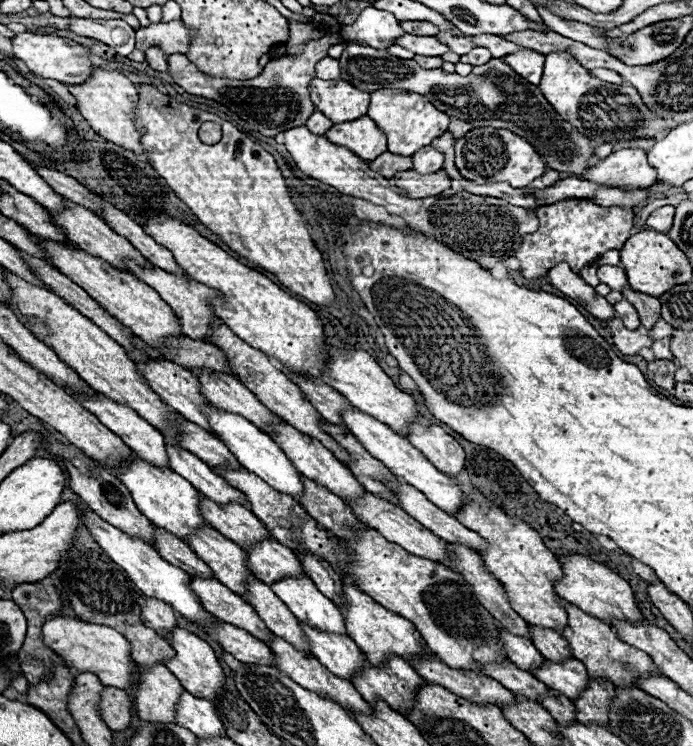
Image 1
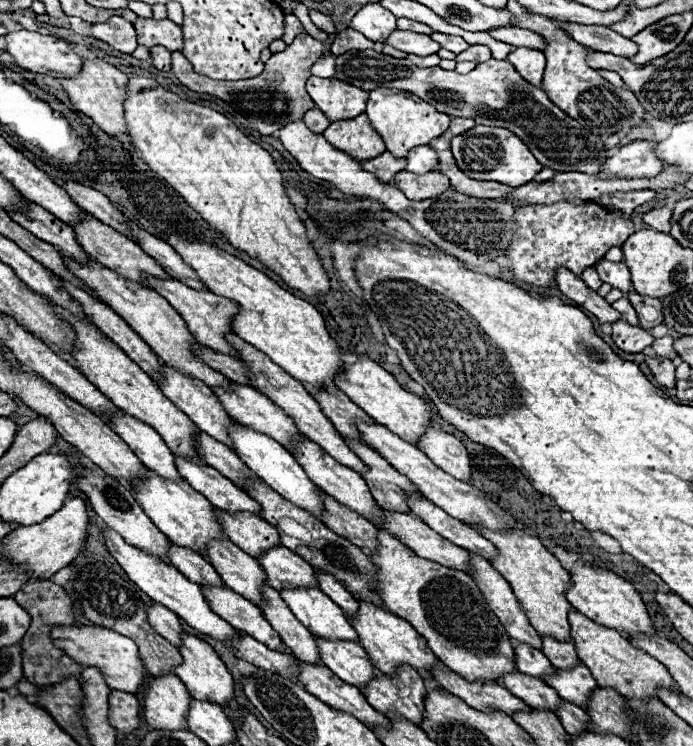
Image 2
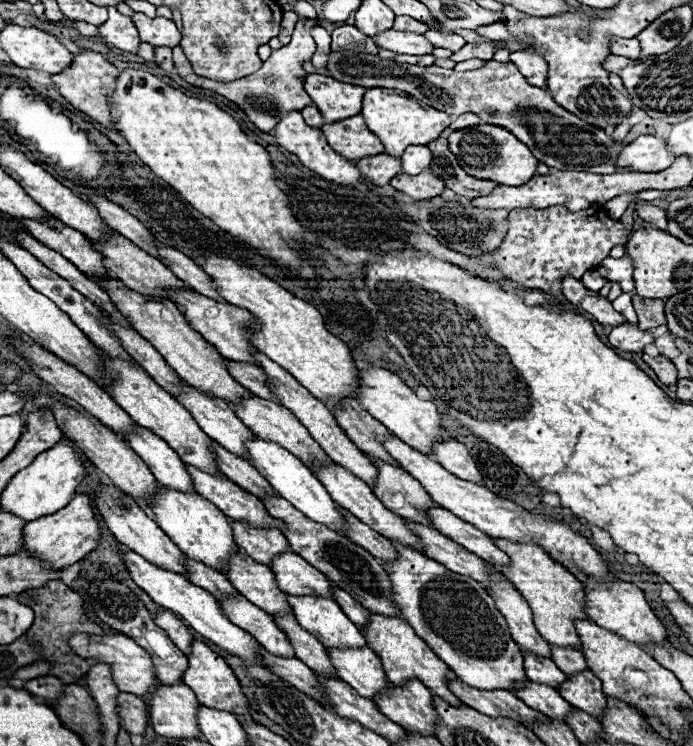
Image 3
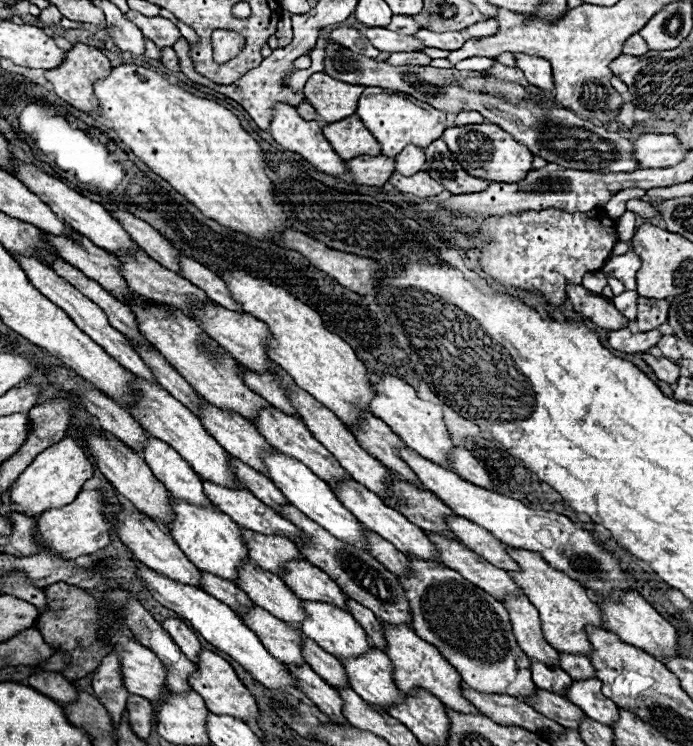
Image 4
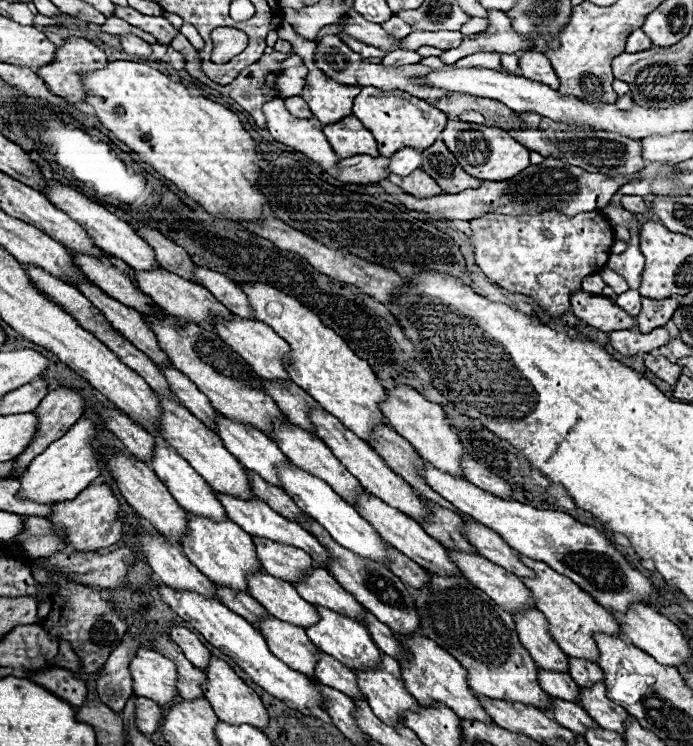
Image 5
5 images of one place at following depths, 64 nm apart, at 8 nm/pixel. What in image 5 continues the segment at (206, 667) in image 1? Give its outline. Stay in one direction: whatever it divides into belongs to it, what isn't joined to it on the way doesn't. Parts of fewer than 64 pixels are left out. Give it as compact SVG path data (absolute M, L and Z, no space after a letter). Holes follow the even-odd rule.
M212 658L206 674L208 674L208 682L204 684L204 694L222 722L228 722L232 726L238 726L238 724L250 724L256 728L268 726L270 716L268 716L266 706L262 704L260 696L252 688L248 688L224 660Z

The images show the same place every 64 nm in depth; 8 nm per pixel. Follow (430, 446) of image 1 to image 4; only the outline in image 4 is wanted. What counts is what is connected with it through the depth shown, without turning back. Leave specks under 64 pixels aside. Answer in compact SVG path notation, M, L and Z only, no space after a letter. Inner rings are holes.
M456 446L454 452L450 454L450 460L452 460L452 470L462 476L464 480L480 486L480 488L486 488L486 490L494 490L494 482L492 478L488 476L488 472L476 462L476 458L462 446Z

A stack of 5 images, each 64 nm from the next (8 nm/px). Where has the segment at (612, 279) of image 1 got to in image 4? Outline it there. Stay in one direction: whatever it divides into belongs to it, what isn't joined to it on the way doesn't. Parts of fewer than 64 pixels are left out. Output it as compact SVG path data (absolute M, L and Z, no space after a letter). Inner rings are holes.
M628 250L622 256L610 256L602 268L604 274L610 274L624 282L626 290L636 290L636 272L640 270L640 256L634 250Z

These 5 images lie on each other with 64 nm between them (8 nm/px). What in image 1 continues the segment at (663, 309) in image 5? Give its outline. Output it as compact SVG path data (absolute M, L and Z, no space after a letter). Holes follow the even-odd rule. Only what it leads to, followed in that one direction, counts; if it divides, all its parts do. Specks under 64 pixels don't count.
M624 288L622 294L638 310L638 316L640 316L640 322L642 322L644 328L652 328L660 320L660 302L658 302L658 298L644 296L640 292L634 292L632 288Z

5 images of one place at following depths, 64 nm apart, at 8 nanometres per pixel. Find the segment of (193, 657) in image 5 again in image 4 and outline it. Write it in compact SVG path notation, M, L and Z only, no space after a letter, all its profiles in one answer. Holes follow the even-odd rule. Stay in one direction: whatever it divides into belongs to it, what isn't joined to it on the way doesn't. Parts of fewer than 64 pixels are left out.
M168 618L168 620L164 620L164 630L170 634L170 638L182 648L182 652L186 654L186 658L190 660L190 662L196 662L198 660L198 654L200 654L200 650L202 650L202 644L200 644L200 640L196 638L196 634L184 624L184 622L180 622L180 620L176 620L176 618Z

